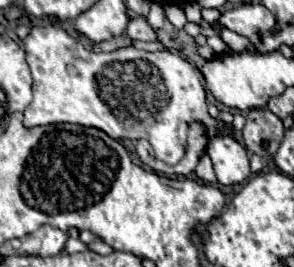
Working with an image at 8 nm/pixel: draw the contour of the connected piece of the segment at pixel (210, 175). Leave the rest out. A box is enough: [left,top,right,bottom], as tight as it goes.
[195,156,215,184]

